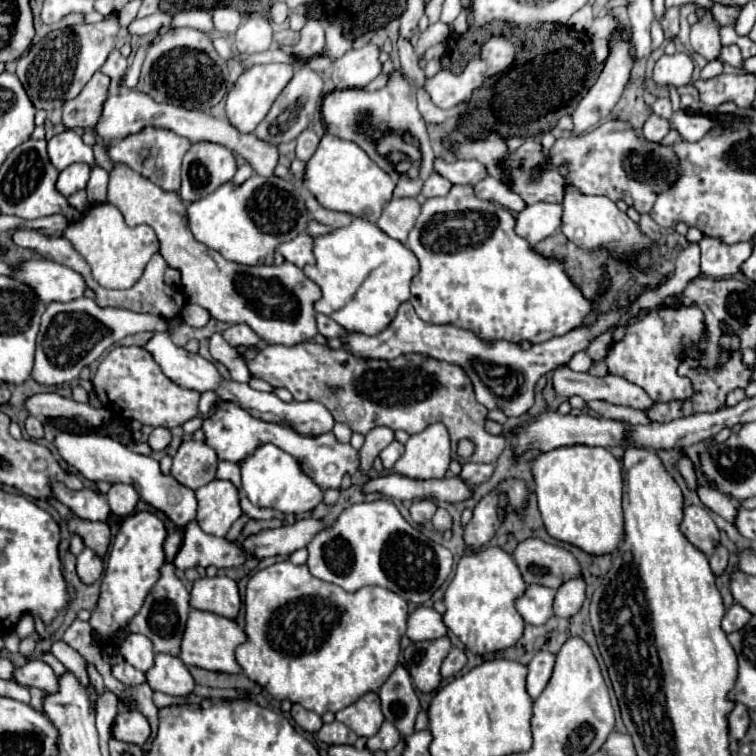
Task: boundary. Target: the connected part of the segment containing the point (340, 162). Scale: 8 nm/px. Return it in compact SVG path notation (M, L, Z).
M325 134L313 158L307 162L305 190L309 190L327 210L347 212L367 222L377 222L381 210L393 198L393 180L357 144Z

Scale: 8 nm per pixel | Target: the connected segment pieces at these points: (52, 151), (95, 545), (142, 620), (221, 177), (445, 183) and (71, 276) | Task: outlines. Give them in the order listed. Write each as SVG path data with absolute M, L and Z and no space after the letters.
M65 130L49 140L49 158L57 170L65 170L69 164L85 162L91 168L95 165L93 150L87 146L75 130Z
M75 520L75 526L71 526L73 534L79 534L87 548L93 548L99 556L107 554L111 532L107 522L89 522L89 520Z
M163 564L161 566L161 578L157 580L155 588L147 596L147 602L143 604L139 614L133 618L133 622L127 626L127 630L145 634L153 642L155 652L179 656L181 654L181 634L185 634L185 622L189 618L189 612L191 612L191 606L189 606L187 588L175 576L175 566Z
M197 142L183 158L179 196L187 204L195 202L229 182L235 172L237 164L229 148L213 142Z
M433 172L425 182L423 182L423 188L421 188L421 194L425 198L433 198L433 196L445 196L451 188L451 182L443 176L439 176L437 172Z
M47 258L23 260L15 266L13 278L33 288L37 298L41 298L41 302L45 304L53 300L69 302L83 296L85 290L85 282L77 272Z

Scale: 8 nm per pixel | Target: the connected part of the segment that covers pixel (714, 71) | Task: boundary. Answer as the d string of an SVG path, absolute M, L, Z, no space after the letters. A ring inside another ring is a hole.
M711 60L711 62L707 62L707 66L701 70L701 78L703 80L709 80L709 78L715 78L717 74L721 74L723 72L723 64L719 62L719 60Z

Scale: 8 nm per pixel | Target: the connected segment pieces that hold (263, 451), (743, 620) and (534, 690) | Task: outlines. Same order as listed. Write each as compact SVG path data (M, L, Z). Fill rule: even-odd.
M263 444L253 456L241 462L241 484L245 496L261 508L275 508L283 514L307 514L323 502L323 490L301 472L299 462L273 444Z
M733 604L733 608L727 610L721 626L723 626L723 630L725 630L727 634L731 634L731 632L741 630L741 628L749 622L749 618L751 618L751 612L749 612L749 610L745 610L745 608L739 606L739 604Z
M545 650L537 652L533 656L533 660L527 664L527 668L529 668L527 690L529 690L531 698L537 698L545 690L551 674L553 674L553 666L555 666L555 654L545 652Z

